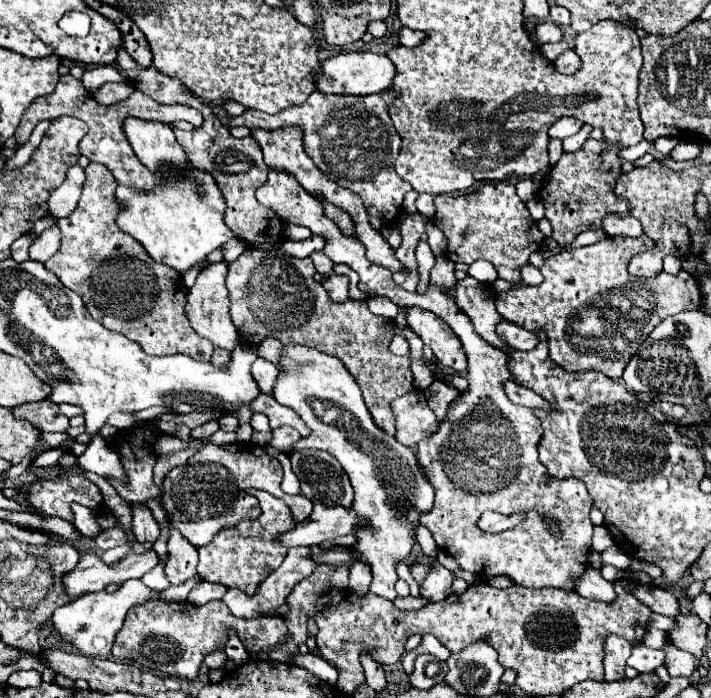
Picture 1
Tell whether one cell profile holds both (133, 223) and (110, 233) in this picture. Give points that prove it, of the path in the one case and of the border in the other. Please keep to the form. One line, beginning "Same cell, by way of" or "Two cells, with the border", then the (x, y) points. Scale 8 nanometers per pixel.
Two cells, with the border (118, 185), (115, 189), (115, 199), (119, 206), (118, 215), (115, 219), (117, 227), (139, 241), (156, 262), (168, 266)

